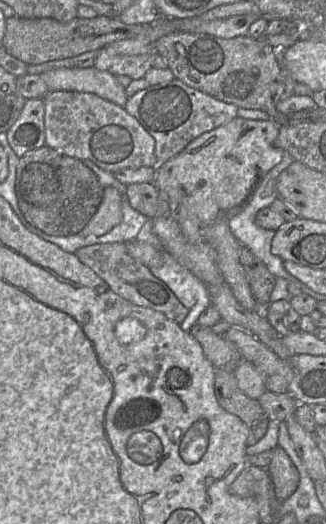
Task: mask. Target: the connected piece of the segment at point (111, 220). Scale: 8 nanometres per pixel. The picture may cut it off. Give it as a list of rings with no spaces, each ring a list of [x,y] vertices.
[[[105,187],[102,202],[88,222],[78,233],[85,237],[89,235],[101,236],[111,231],[122,220],[121,195],[114,187]]]

